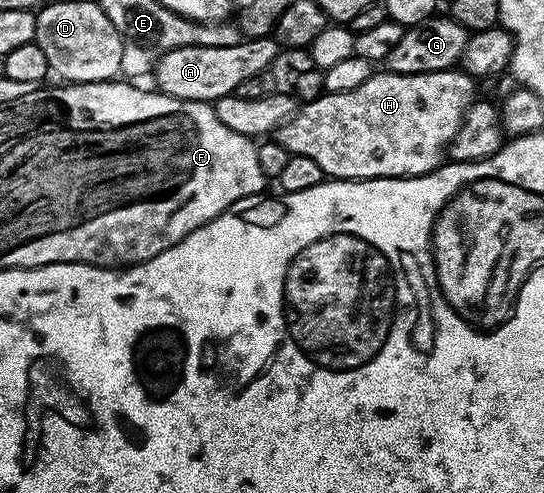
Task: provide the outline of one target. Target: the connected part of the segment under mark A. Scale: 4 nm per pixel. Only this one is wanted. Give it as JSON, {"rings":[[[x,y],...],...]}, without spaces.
{"rings":[[[273,37],[246,38],[231,47],[176,47],[158,59],[152,78],[158,81],[157,89],[163,94],[189,102],[212,104],[218,98],[235,93],[240,84],[244,84],[244,80],[268,68],[279,49]]]}

